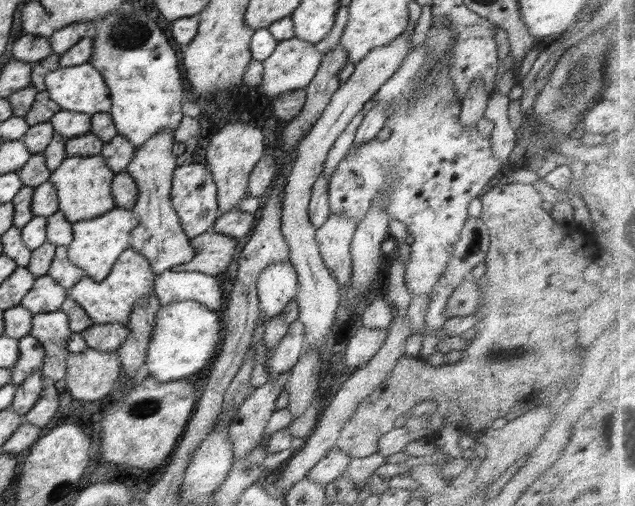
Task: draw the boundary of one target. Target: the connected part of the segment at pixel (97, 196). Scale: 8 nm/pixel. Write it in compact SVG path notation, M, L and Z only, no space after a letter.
M101 155L92 157L67 156L62 165L51 174L49 181L57 191L58 212L63 213L66 221L72 224L100 217L117 206L111 190L112 181L114 181L116 174L108 167L106 160Z

